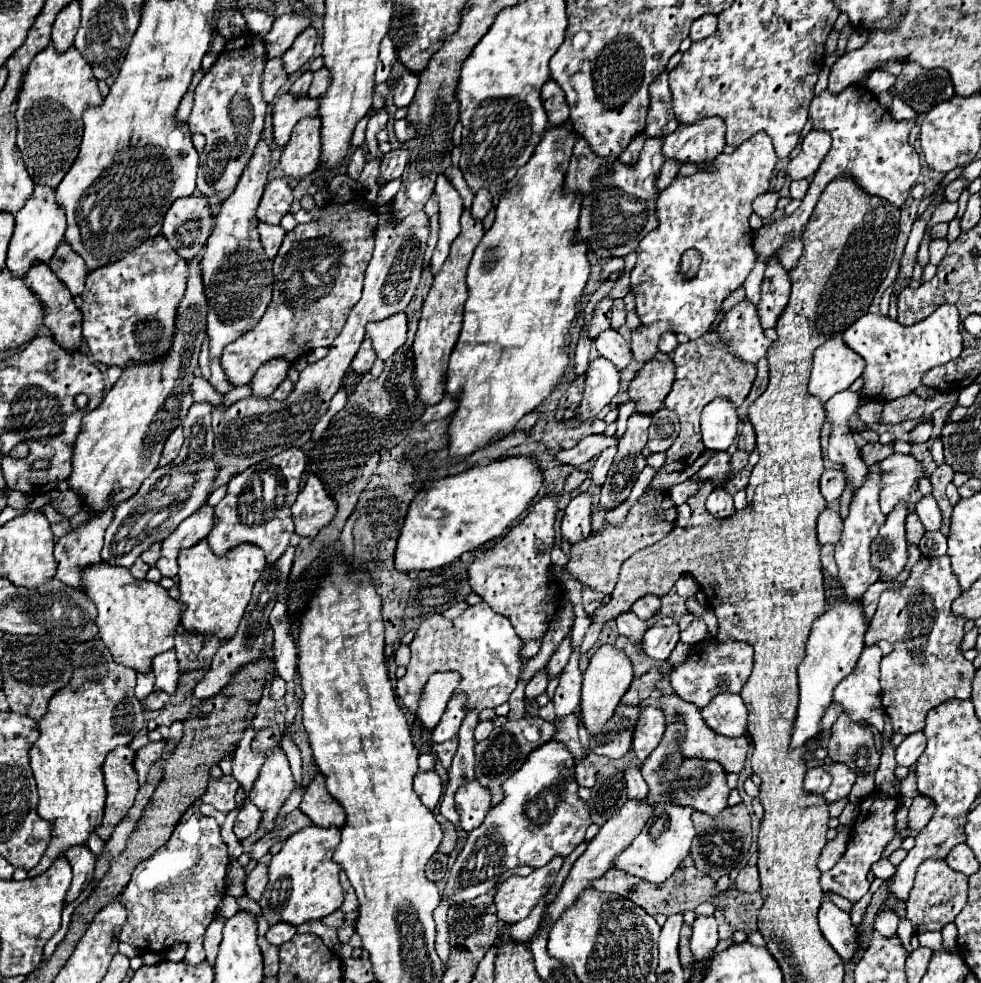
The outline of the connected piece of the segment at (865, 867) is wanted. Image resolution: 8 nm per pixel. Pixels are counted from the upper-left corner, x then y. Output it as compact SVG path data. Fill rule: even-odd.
M874 792L872 796L866 796L860 802L860 814L856 824L852 826L852 834L850 834L850 842L848 848L844 852L844 856L840 858L840 862L822 874L822 888L836 892L844 898L848 898L852 904L858 902L870 888L870 882L866 880L866 874L870 870L870 866L880 860L880 854L884 850L884 846L892 840L894 836L894 812L898 808L898 798L890 798L882 792Z

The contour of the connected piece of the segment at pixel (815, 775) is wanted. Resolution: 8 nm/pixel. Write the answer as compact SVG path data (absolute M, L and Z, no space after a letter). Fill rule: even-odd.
M814 766L808 770L804 778L804 786L808 792L818 792L824 794L832 784L832 774L824 766Z

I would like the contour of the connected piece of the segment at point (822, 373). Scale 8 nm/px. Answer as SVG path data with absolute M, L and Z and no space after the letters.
M834 336L814 352L808 392L826 402L830 396L846 390L856 378L860 378L864 368L864 360L848 348L842 336Z

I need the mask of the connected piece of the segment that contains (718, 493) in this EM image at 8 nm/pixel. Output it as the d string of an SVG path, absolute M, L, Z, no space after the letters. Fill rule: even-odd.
M714 488L712 494L706 500L706 510L714 516L714 518L728 518L736 512L732 496L724 492L724 488Z

